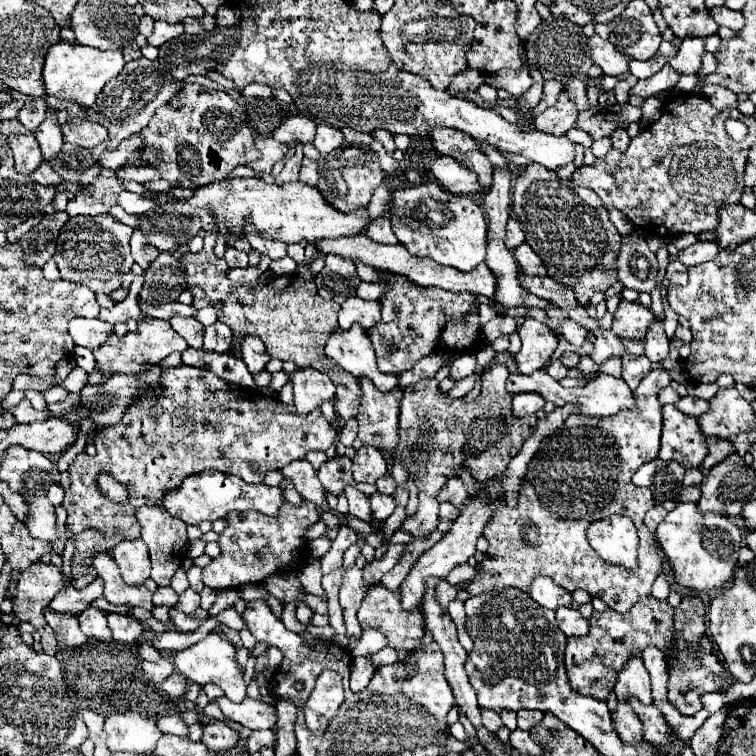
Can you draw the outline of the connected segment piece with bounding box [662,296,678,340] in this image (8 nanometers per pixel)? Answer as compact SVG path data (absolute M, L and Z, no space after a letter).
M667 296L662 301L665 311L665 321L663 322L664 331L667 337L671 340L678 326L678 315L671 309Z

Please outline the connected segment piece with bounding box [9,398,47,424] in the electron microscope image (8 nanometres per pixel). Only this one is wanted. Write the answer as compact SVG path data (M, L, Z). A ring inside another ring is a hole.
M23 398L17 406L9 408L9 412L15 416L17 424L31 424L31 422L43 422L43 420L47 420L47 414L35 410L27 398Z

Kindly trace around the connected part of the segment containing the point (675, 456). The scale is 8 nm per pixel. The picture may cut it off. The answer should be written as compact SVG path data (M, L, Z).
M665 404L659 458L677 460L685 468L701 468L707 452L705 436L697 424L697 418L679 412L673 404Z

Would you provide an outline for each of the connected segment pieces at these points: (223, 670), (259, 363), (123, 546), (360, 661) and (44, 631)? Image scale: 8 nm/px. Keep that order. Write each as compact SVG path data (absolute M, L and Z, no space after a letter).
M211 632L207 634L201 642L181 650L181 652L175 652L173 654L173 664L175 664L175 670L181 672L185 678L189 678L191 682L195 684L207 684L207 682L213 682L217 686L223 688L225 696L235 700L235 702L241 702L245 698L245 682L243 682L243 674L241 670L237 668L235 664L235 648L231 642L227 642L223 636Z
M247 336L247 340L243 340L241 360L247 364L251 374L259 374L259 372L265 370L265 364L271 360L271 356L267 354L265 344L259 338Z
M141 538L119 542L111 550L111 556L121 568L121 576L127 584L143 584L145 578L149 578L151 572L149 548Z
M367 656L355 658L355 662L353 662L353 686L351 688L355 692L361 692L369 684L373 674L375 674L375 668L373 668L371 658L367 658Z
M35 562L31 564L31 568L21 572L13 598L15 618L35 626L35 630L41 634L45 654L57 652L57 638L51 632L43 610L49 606L53 596L63 588L61 580L63 574L57 566Z

